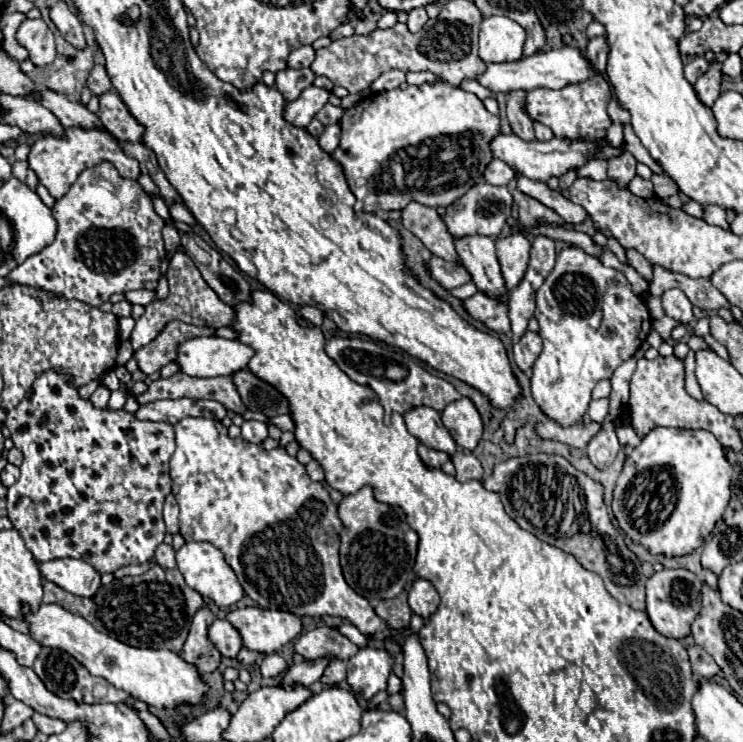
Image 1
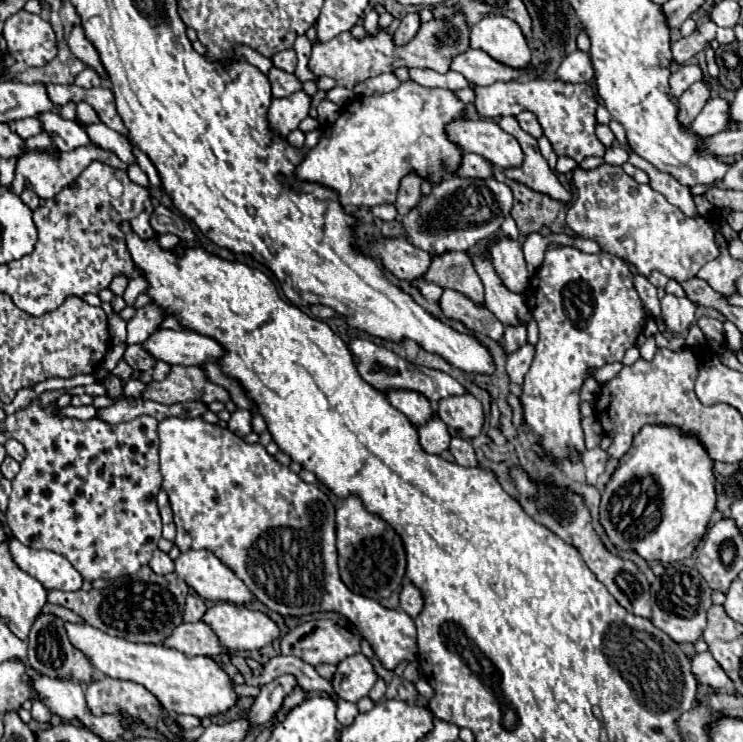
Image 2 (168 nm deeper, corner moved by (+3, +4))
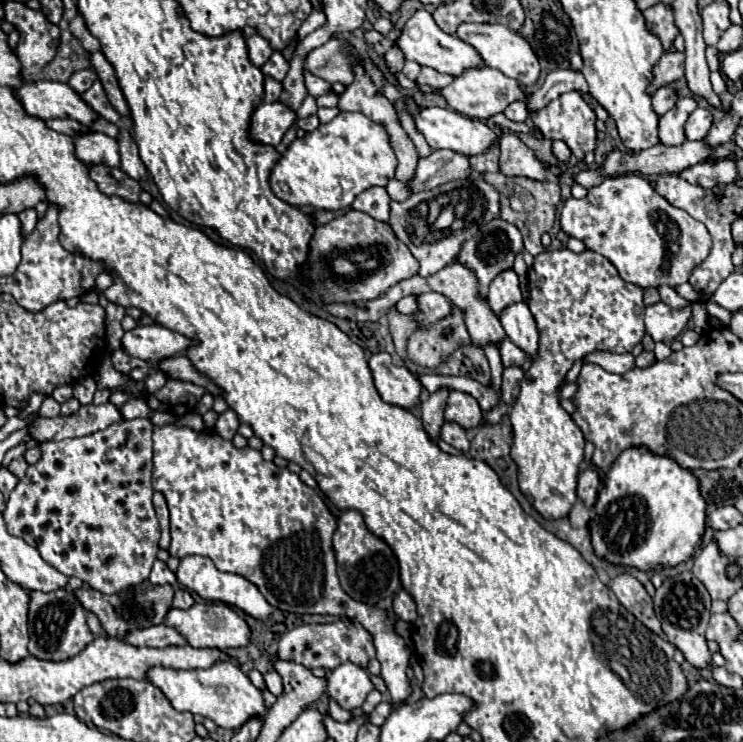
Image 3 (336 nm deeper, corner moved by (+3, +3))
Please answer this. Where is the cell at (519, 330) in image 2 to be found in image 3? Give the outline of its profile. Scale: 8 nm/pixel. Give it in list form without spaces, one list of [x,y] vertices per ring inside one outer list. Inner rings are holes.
[[[504,339],[502,347],[500,347],[500,357],[502,357],[502,365],[504,367],[512,367],[512,365],[522,367],[524,361],[526,361],[524,351],[520,347],[516,347],[510,339]]]

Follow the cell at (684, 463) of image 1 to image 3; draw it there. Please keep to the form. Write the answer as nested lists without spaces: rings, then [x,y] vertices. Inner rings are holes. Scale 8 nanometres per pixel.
[[[644,447],[626,449],[612,463],[604,477],[604,485],[598,493],[594,509],[596,517],[590,525],[594,553],[612,565],[636,567],[640,571],[652,571],[658,565],[676,567],[684,563],[696,553],[706,527],[706,503],[700,495],[700,487],[692,471],[682,469],[674,459],[654,455]]]

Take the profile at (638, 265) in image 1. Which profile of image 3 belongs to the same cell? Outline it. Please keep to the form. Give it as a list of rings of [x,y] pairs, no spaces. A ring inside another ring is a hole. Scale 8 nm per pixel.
[[[662,285],[658,291],[660,291],[662,301],[664,301],[668,307],[672,307],[672,309],[684,309],[684,307],[690,307],[690,301],[682,299],[682,297],[672,289],[672,287]]]

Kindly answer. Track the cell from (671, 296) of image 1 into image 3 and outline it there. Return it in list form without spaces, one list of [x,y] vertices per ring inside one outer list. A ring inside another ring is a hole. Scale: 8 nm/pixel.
[[[666,303],[646,307],[646,333],[654,341],[672,343],[682,333],[688,321],[690,321],[690,307],[682,311],[670,309]]]

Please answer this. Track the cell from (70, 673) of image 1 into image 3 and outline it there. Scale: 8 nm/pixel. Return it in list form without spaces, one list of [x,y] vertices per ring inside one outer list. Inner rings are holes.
[[[56,589],[52,593],[30,593],[30,607],[28,607],[28,629],[30,629],[30,655],[48,661],[64,661],[78,655],[94,635],[86,623],[86,611],[76,601],[70,589]]]

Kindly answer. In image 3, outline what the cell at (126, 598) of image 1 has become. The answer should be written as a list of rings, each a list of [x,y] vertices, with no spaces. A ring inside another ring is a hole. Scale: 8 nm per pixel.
[[[144,581],[136,587],[120,591],[116,595],[104,595],[104,593],[94,591],[94,589],[78,589],[78,591],[74,591],[74,595],[86,611],[94,611],[98,615],[98,619],[108,635],[124,637],[130,629],[160,625],[164,621],[164,615],[172,607],[174,589],[170,585],[152,585],[150,581]]]

